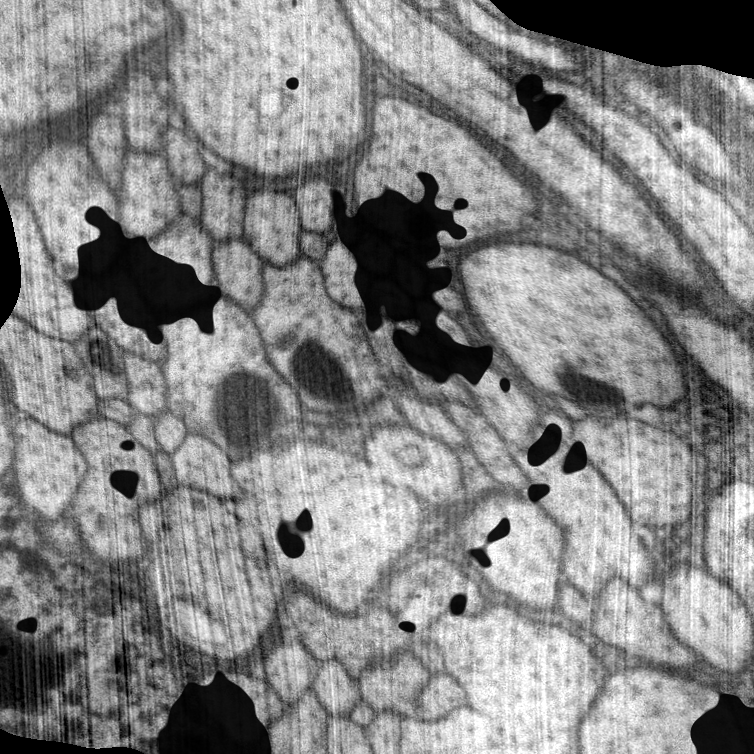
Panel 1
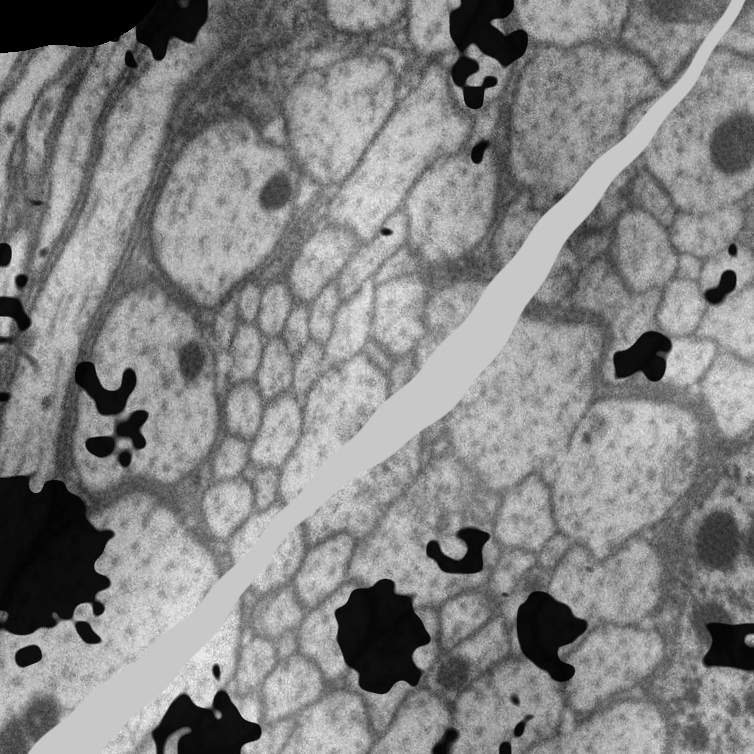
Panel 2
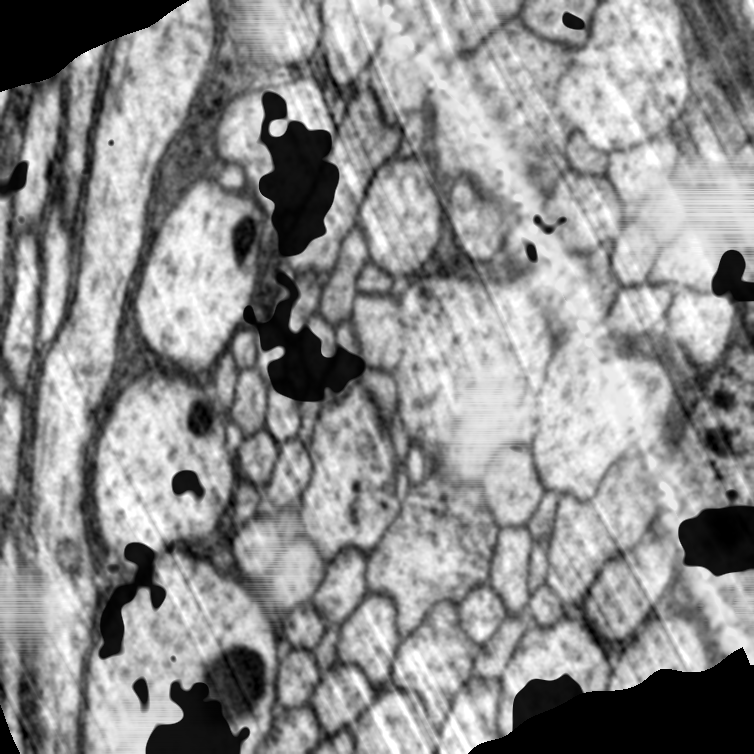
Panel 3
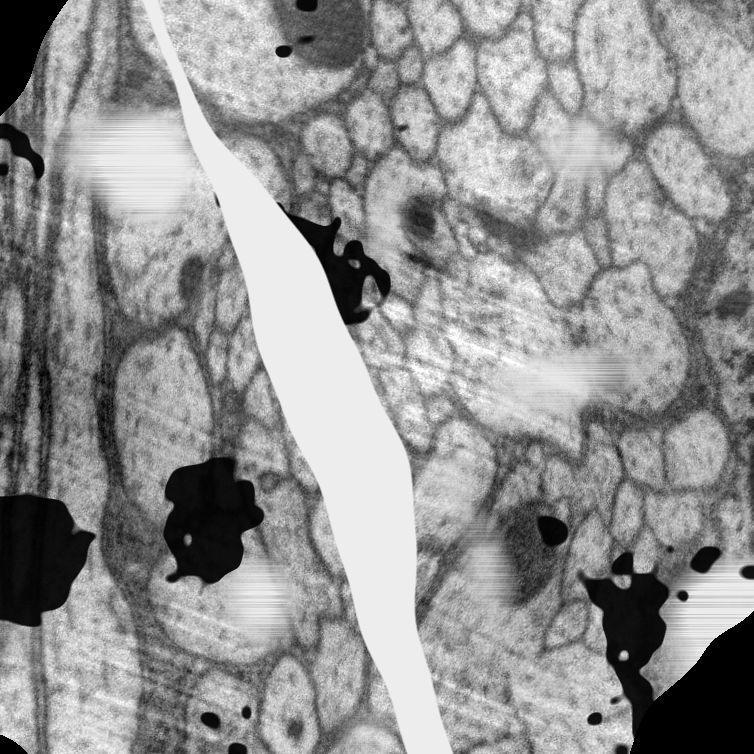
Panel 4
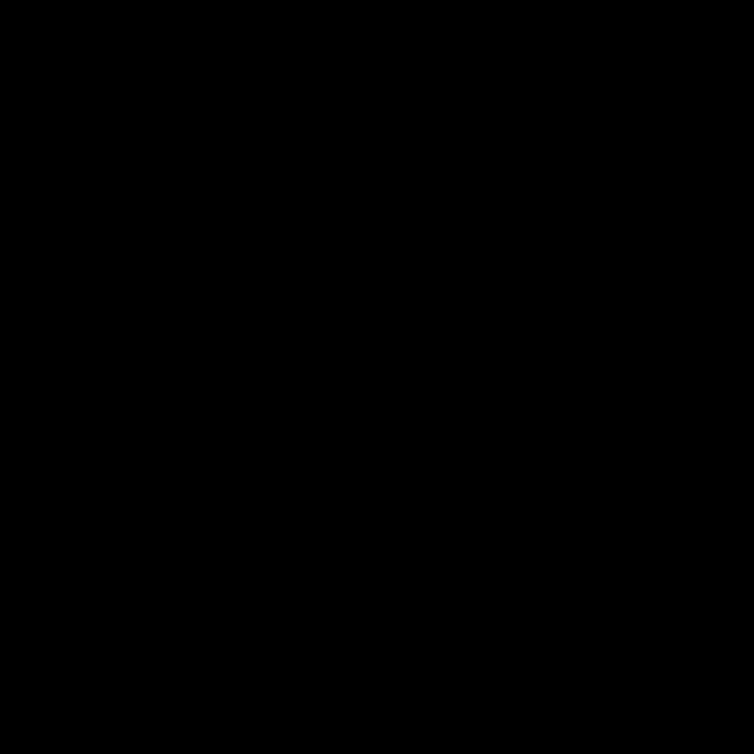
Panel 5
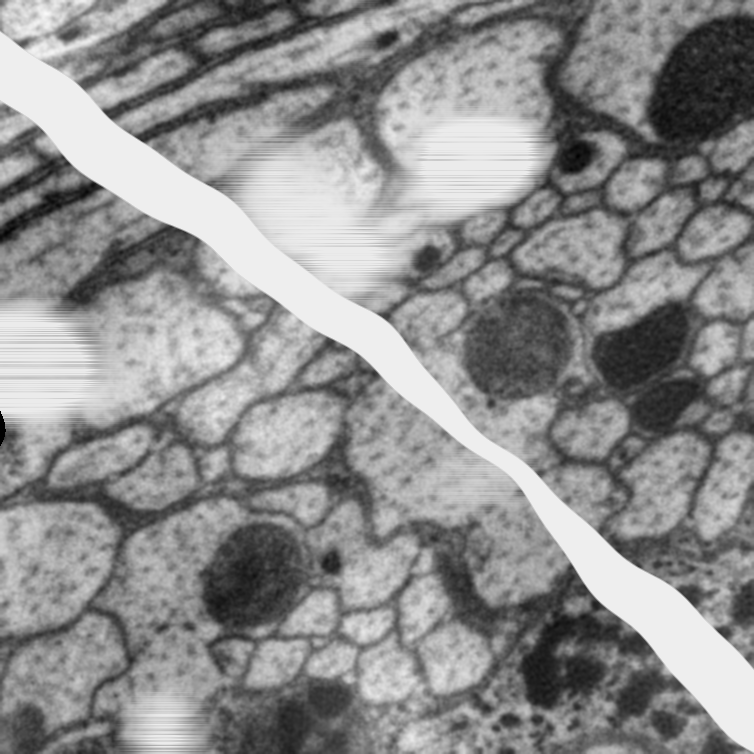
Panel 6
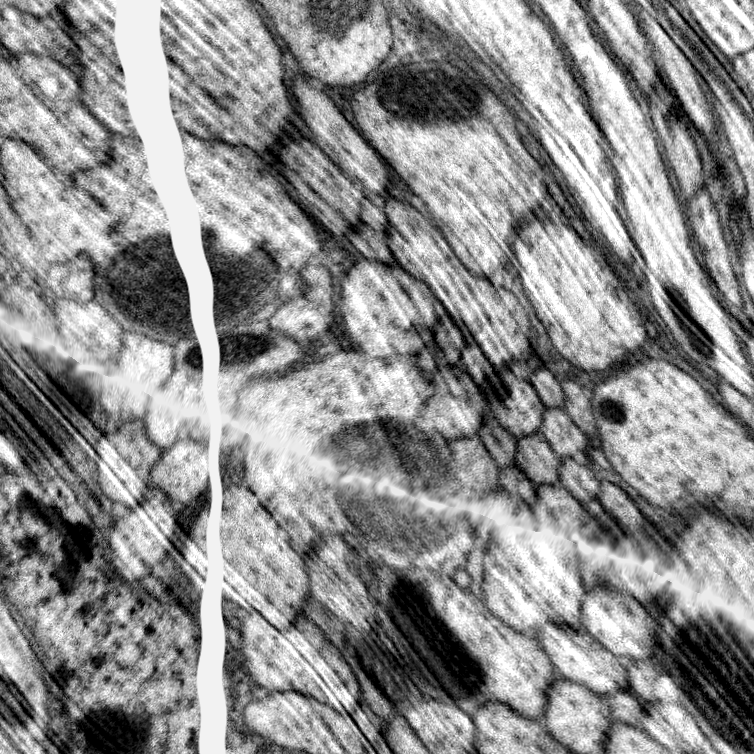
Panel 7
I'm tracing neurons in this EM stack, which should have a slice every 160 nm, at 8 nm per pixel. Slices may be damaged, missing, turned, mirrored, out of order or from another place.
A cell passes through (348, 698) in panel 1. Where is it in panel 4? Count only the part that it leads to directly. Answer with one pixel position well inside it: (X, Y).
(626, 516)

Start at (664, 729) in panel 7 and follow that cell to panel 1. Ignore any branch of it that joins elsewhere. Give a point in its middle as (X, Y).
(182, 151)

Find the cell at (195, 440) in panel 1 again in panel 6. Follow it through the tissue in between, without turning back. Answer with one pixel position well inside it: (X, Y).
(589, 434)

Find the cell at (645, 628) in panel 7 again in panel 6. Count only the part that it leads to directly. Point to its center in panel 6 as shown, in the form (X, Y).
(633, 186)

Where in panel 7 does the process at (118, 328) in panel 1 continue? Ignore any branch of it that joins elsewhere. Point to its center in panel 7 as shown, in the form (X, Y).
(514, 744)

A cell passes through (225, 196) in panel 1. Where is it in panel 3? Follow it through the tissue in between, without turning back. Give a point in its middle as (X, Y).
(304, 627)

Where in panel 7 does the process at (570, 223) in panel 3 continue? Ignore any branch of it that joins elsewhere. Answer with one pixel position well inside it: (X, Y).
(146, 368)

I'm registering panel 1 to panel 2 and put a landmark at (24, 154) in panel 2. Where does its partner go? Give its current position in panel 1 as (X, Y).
(725, 166)

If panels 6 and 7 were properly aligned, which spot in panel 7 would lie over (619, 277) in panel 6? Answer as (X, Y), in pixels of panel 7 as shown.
(495, 601)

